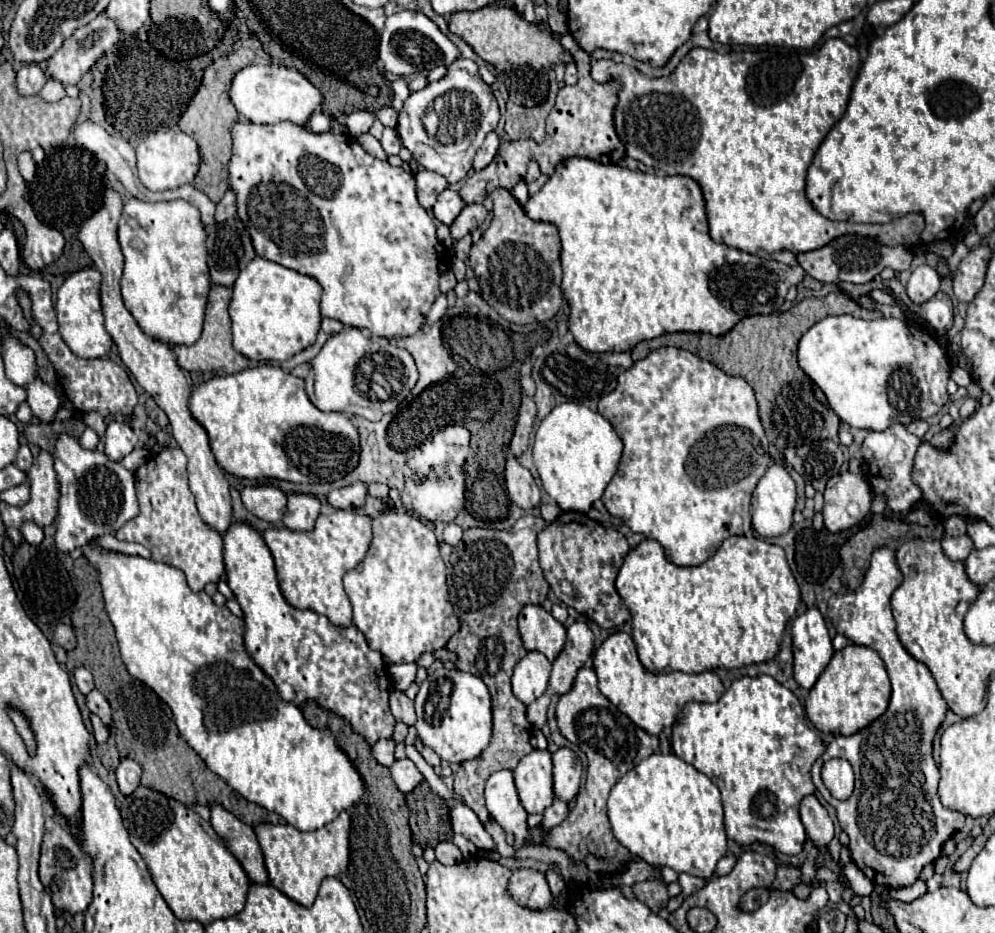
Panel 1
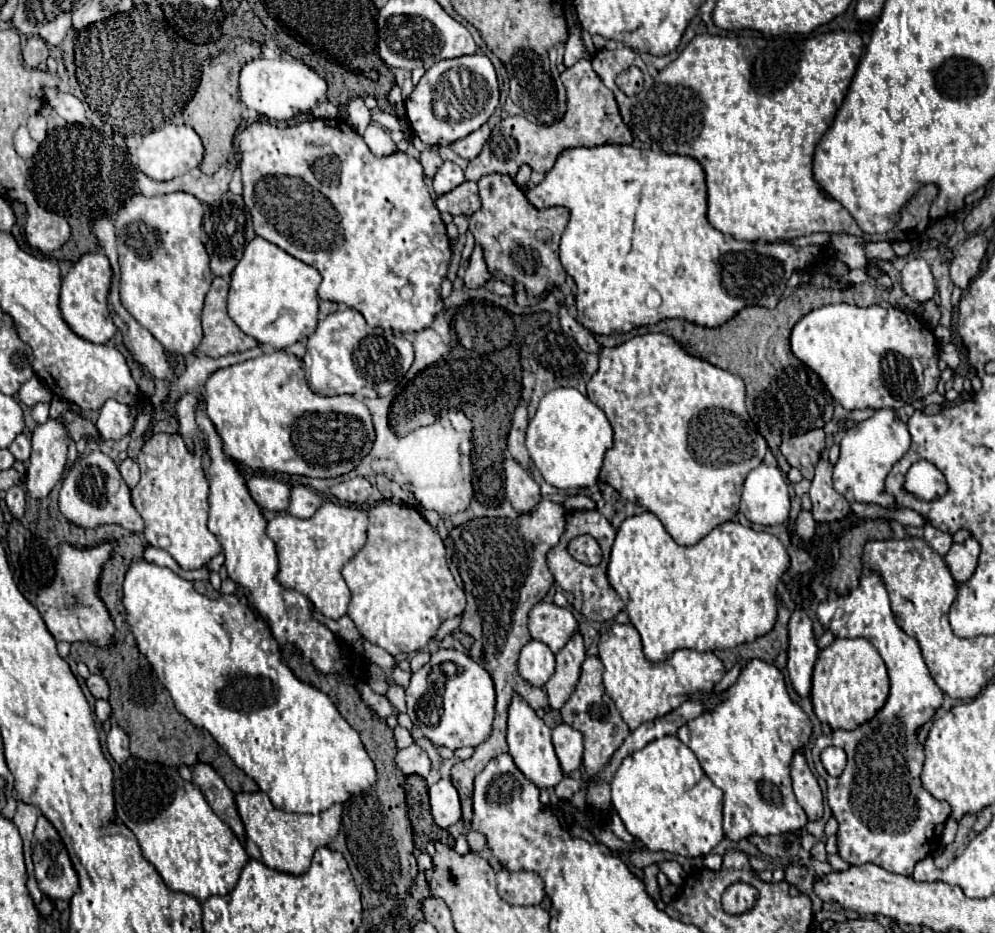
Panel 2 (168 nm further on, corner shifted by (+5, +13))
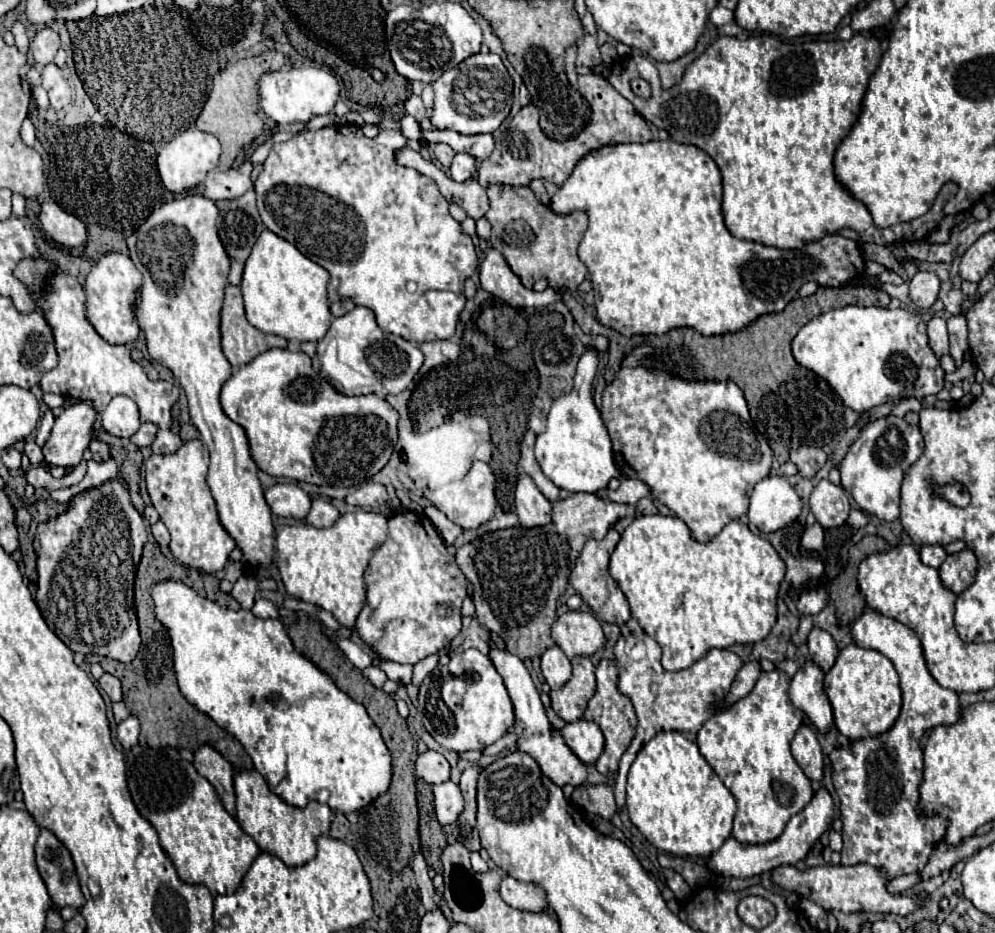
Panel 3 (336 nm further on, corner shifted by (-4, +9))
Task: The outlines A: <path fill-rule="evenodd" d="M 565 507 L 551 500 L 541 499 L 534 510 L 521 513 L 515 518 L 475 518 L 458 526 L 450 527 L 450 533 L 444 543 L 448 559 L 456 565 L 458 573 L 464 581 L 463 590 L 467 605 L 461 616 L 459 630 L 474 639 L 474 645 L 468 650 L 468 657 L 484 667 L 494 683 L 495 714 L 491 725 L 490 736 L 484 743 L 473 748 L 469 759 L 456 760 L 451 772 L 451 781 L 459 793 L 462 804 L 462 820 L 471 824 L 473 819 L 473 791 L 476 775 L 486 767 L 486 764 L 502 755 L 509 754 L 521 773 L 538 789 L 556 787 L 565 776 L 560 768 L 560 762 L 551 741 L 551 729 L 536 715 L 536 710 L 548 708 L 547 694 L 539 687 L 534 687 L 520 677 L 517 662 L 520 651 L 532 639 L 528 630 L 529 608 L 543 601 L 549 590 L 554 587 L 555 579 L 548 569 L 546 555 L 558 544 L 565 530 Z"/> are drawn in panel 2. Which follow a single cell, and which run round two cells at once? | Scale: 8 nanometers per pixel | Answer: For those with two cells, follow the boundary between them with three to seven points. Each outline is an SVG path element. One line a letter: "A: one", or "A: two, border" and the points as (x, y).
A: two, border (535, 712), (517, 695), (510, 702), (506, 722), (506, 742), (509, 753)

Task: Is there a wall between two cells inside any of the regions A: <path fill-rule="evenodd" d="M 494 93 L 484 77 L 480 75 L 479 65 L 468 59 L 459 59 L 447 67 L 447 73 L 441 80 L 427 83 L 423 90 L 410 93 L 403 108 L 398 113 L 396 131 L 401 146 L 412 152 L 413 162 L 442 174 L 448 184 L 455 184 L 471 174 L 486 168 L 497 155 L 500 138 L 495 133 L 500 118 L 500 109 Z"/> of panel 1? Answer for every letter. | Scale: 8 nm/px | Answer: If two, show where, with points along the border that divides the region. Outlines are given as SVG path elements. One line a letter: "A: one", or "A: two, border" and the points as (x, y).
A: two, border (493, 131), (482, 140), (474, 153), (471, 164), (473, 170)

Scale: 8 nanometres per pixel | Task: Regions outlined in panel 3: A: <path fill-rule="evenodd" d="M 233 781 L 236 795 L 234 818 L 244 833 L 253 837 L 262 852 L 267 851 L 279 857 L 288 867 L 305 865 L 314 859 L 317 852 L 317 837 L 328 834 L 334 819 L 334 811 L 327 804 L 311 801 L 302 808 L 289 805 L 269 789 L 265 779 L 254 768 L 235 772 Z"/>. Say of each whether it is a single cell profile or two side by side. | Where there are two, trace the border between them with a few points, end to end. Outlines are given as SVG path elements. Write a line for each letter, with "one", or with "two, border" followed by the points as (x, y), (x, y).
A: one

